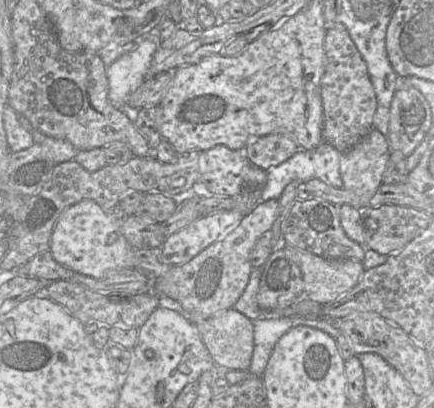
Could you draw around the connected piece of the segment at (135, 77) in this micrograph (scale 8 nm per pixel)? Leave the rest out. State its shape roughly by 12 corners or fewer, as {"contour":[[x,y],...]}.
{"contour":[[154,27],[106,69],[108,98],[125,109],[160,45]]}

